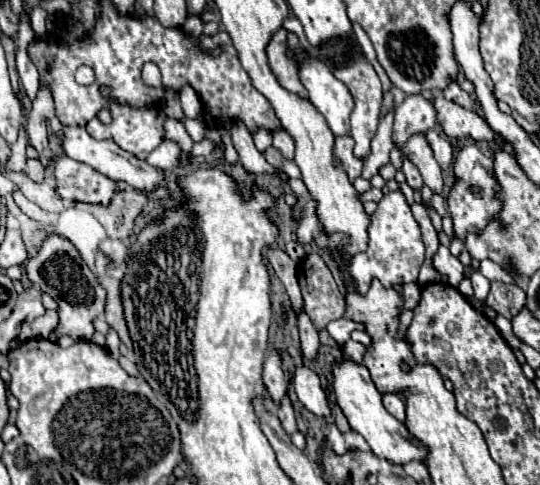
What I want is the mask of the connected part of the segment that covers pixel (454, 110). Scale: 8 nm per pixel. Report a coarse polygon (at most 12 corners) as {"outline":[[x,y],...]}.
{"outline":[[444,97],[432,99],[448,137],[504,143],[490,125]]}

